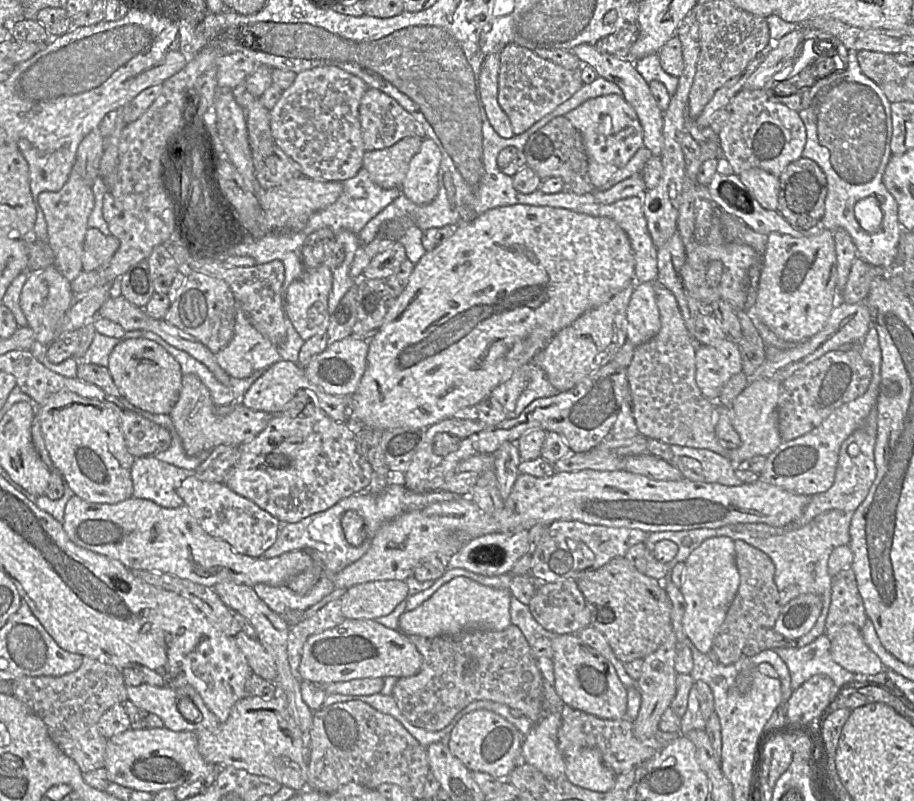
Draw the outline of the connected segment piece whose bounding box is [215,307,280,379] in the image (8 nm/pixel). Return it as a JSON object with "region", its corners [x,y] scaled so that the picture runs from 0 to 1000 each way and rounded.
{"region":[[[259,383],[256,419],[251,429],[235,441],[240,457],[253,471],[271,472],[278,464],[291,461],[306,449],[304,433],[291,419],[286,417]]]}

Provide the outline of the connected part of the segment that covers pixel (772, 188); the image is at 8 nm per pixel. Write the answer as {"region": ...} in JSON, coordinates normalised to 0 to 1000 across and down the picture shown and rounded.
{"region":[[[821,210],[812,213],[809,221],[835,260],[850,262],[853,237],[850,220],[832,210]]]}

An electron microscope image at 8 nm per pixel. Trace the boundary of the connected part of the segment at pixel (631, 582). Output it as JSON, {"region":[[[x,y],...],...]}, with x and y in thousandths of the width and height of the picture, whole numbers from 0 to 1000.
{"region":[[[684,695],[672,697],[629,724],[646,765],[646,782],[660,792],[674,821],[683,829],[695,823],[705,823],[718,813],[733,790],[735,753],[725,727],[699,714]]]}

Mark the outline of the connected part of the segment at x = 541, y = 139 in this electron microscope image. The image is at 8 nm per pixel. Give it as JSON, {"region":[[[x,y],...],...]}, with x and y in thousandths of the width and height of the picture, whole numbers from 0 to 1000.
{"region":[[[612,145],[583,166],[574,180],[572,190],[579,207],[593,225],[613,221],[617,238],[632,243],[649,241],[652,235],[643,213],[643,196],[635,165],[619,147]]]}

